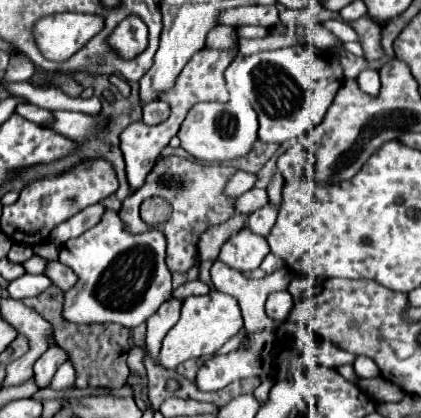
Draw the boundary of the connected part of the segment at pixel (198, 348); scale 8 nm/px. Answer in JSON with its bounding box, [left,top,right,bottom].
[157,290,241,370]

